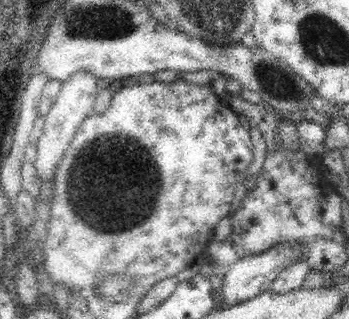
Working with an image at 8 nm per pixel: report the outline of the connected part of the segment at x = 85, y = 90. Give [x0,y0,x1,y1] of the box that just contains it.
[32,71,100,188]

